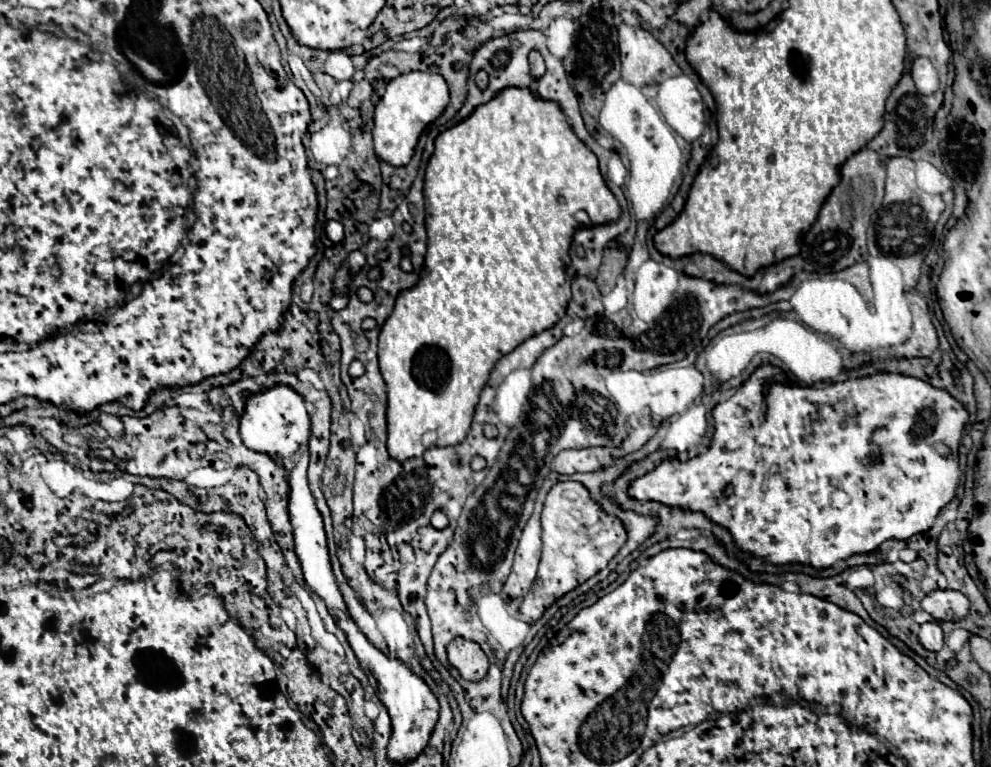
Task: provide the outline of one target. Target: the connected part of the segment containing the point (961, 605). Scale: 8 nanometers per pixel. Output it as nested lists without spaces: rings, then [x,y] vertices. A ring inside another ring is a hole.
[[[935,590],[923,598],[921,608],[939,622],[957,622],[969,614],[969,600],[955,590]]]

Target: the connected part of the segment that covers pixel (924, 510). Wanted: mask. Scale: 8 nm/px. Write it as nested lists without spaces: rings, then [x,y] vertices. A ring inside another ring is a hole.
[[[763,364],[759,366],[747,382],[743,382],[739,386],[739,390],[725,402],[719,402],[713,408],[713,440],[707,452],[699,454],[693,460],[681,462],[677,458],[665,458],[661,460],[661,464],[635,478],[629,484],[627,494],[635,500],[641,502],[659,502],[667,508],[681,508],[685,512],[703,512],[711,522],[727,528],[733,536],[735,548],[741,552],[747,552],[753,558],[761,558],[767,564],[773,566],[787,566],[787,564],[803,564],[803,566],[813,566],[815,570],[823,570],[833,566],[839,560],[845,560],[849,556],[855,554],[869,554],[873,550],[877,550],[885,540],[909,540],[913,534],[919,532],[927,532],[939,510],[949,504],[955,496],[955,490],[959,486],[959,462],[957,462],[957,448],[961,442],[961,434],[963,434],[963,426],[969,418],[969,412],[965,410],[963,404],[959,404],[959,400],[955,400],[947,390],[943,388],[935,388],[931,384],[927,384],[925,380],[913,378],[913,376],[903,376],[903,374],[893,374],[893,372],[875,372],[873,376],[865,376],[865,378],[855,378],[855,380],[845,380],[845,382],[837,382],[837,384],[829,384],[829,388],[813,388],[813,386],[799,386],[795,382],[789,380],[787,382],[779,382],[779,368],[771,366],[771,364]],[[771,464],[779,466],[777,474],[769,474],[767,470],[771,468]],[[835,490],[843,490],[845,494],[851,496],[849,504],[845,508],[833,508],[831,506],[831,494]]]

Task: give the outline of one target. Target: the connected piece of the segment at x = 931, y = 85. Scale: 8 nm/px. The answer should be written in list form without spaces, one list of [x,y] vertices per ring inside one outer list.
[[[915,58],[911,76],[921,94],[933,94],[939,88],[939,74],[929,58]]]

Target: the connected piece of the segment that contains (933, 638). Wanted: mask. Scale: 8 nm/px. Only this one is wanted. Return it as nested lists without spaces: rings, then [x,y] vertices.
[[[939,622],[923,624],[921,630],[919,630],[919,642],[931,652],[941,650],[943,648],[943,630],[941,630]]]

